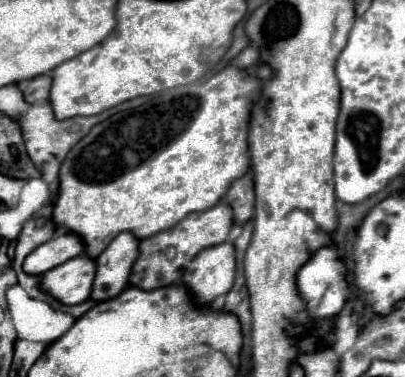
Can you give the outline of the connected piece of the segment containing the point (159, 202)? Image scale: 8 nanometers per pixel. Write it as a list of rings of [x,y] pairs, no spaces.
[[[227,66],[201,84],[187,84],[141,98],[145,100],[141,106],[113,114],[97,124],[91,134],[71,148],[61,164],[59,196],[53,208],[55,224],[79,234],[87,256],[97,258],[121,232],[133,232],[143,240],[173,228],[191,212],[215,206],[227,194],[227,188],[251,168],[247,116],[251,116],[251,100],[259,100],[259,84],[263,82],[249,76],[245,70]]]

